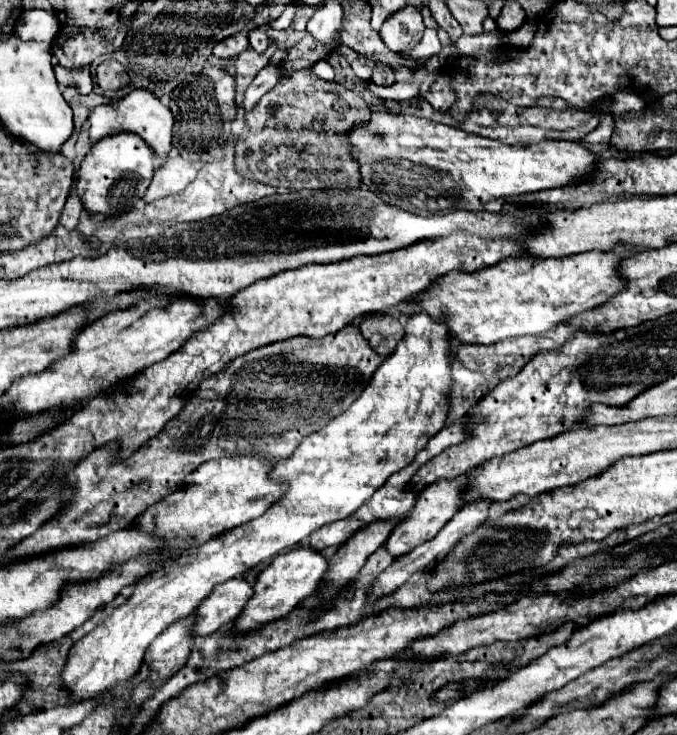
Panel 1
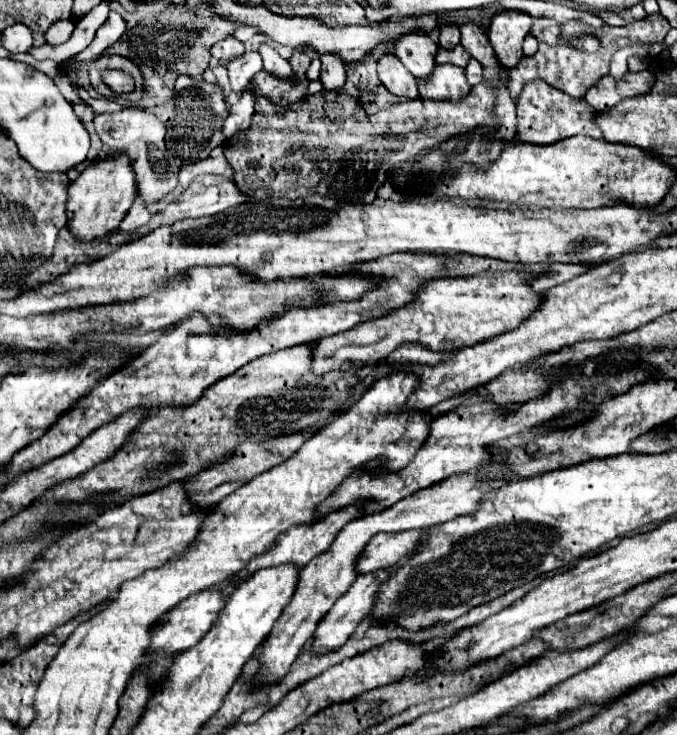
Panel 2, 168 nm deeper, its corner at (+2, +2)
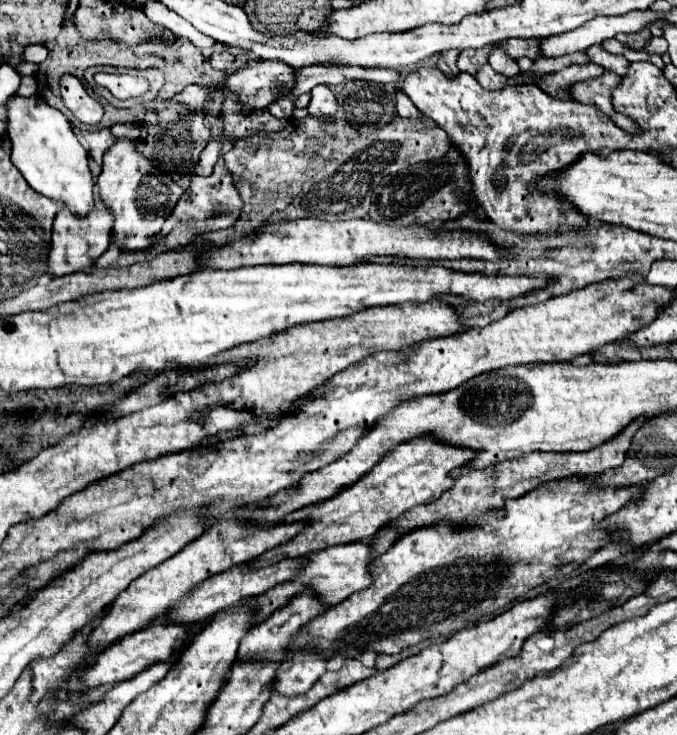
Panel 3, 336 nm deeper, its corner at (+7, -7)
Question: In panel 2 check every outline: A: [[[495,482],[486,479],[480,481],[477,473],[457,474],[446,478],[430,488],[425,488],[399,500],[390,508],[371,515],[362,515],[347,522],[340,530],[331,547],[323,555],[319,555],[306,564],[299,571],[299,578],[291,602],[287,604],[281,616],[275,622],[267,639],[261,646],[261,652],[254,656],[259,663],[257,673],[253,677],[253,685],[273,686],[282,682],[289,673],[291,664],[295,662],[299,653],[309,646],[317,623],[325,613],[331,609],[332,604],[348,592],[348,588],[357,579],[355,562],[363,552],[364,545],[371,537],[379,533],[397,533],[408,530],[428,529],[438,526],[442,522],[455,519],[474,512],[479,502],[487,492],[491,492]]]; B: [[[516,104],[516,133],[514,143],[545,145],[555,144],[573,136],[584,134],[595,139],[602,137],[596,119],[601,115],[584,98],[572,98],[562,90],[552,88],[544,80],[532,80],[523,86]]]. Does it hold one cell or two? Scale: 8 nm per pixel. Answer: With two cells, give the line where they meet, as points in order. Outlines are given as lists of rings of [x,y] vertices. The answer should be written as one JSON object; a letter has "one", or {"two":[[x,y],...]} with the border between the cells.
{"A":"one","B":"one"}

